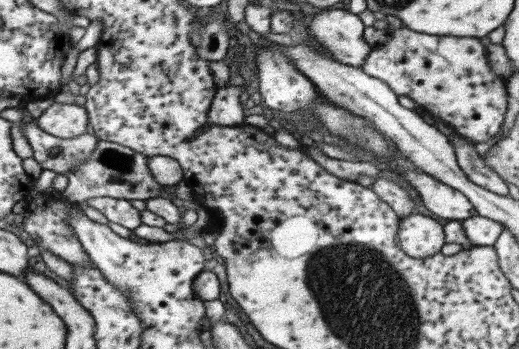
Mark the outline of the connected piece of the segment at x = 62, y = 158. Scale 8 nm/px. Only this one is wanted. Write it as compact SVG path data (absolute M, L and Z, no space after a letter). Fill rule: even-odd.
M35 120L21 124L23 134L31 147L32 158L41 170L52 170L56 174L72 172L86 160L98 145L98 137L84 134L76 139L56 138L35 126Z

